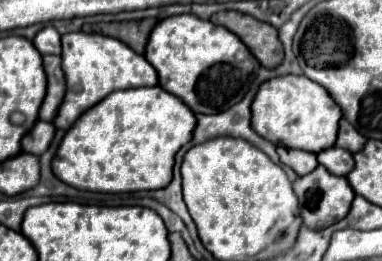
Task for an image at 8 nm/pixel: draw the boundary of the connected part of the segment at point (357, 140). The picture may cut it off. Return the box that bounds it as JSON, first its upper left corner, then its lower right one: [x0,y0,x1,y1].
[336,118,366,154]

